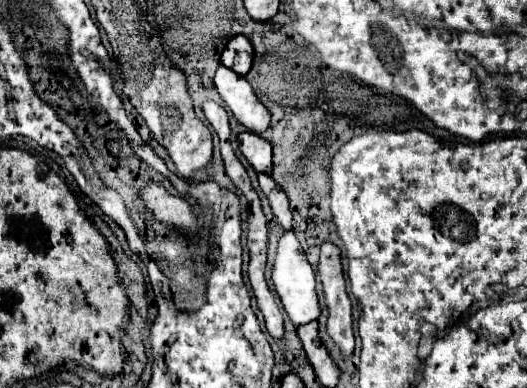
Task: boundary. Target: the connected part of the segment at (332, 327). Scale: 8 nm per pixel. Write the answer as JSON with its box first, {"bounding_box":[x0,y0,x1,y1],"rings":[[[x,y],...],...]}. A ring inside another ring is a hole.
{"bounding_box":[318,242,354,356],"rings":[[[324,242],[320,248],[320,266],[318,274],[324,286],[328,302],[328,334],[340,346],[342,354],[348,356],[354,352],[354,332],[352,332],[352,312],[350,298],[346,294],[340,248],[332,242]]]}

